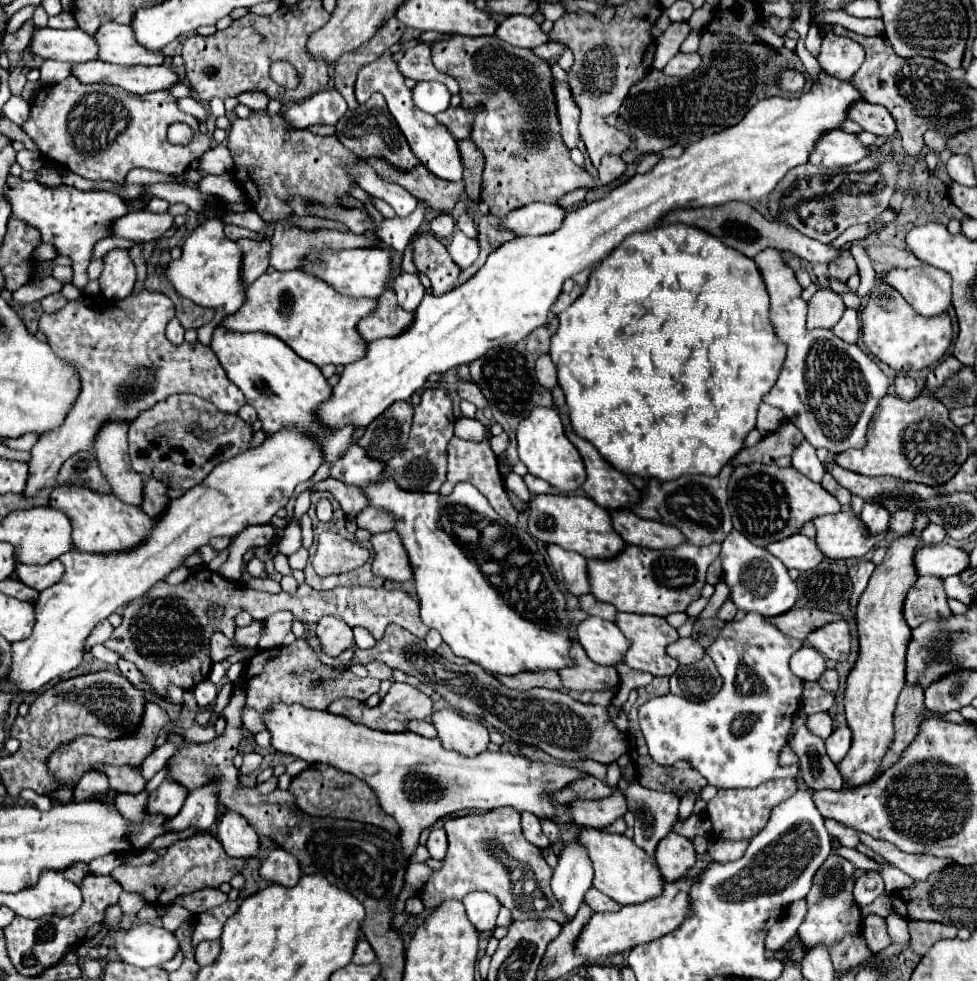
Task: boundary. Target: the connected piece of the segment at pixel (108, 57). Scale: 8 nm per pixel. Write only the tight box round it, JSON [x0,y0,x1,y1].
[94,23,166,65]

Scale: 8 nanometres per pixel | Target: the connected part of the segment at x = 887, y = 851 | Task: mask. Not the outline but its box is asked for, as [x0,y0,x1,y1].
[860,833,954,881]

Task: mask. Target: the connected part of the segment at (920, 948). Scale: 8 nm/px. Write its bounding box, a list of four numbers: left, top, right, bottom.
[908,921,958,955]

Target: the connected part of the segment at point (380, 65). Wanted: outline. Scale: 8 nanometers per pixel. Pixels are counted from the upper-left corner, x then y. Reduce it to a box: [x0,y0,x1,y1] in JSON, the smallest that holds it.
[356,53,462,181]

